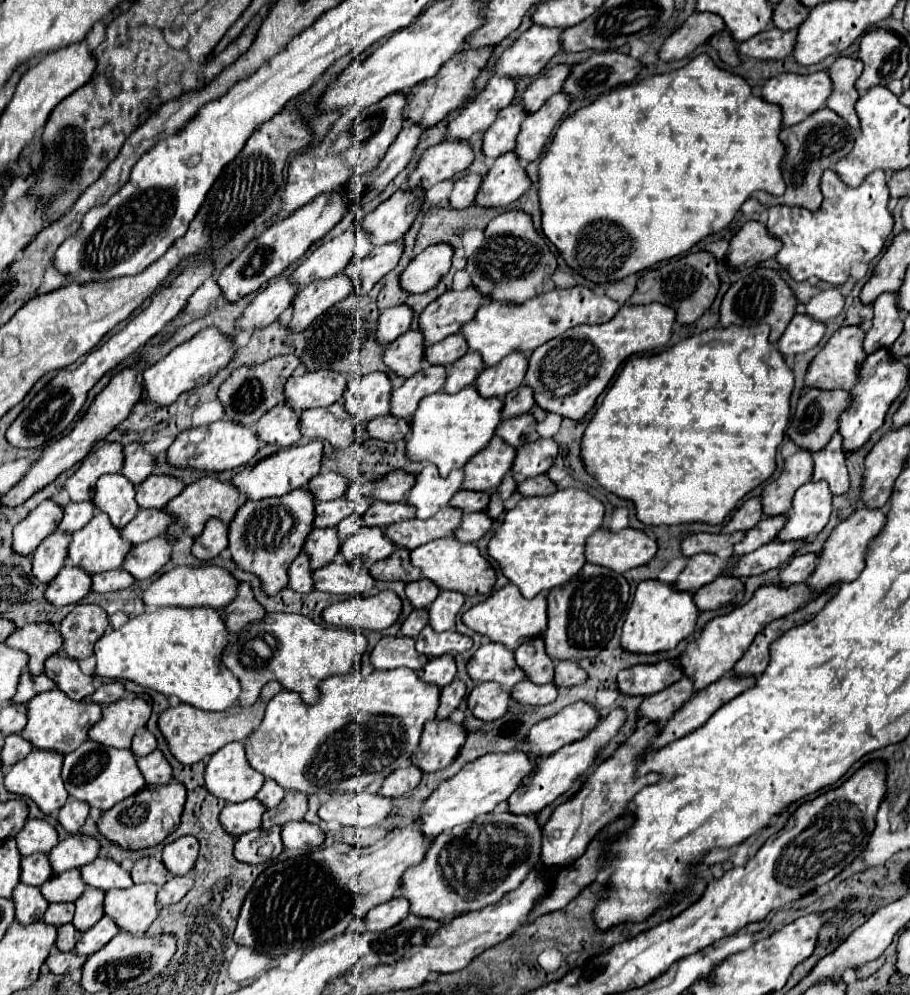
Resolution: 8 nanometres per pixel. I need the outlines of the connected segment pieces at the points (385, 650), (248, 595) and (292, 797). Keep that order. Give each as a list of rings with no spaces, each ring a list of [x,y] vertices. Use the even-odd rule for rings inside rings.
[[[383,637],[371,651],[371,663],[375,669],[397,669],[411,667],[419,671],[429,657],[417,653],[415,639],[411,637]]]
[[[241,583],[233,603],[225,607],[225,623],[229,633],[237,633],[251,621],[259,621],[267,615],[265,607],[255,599],[251,583]]]
[[[287,791],[285,799],[275,807],[267,809],[263,815],[261,827],[273,827],[273,825],[285,825],[289,821],[301,821],[307,813],[307,795],[301,791]]]

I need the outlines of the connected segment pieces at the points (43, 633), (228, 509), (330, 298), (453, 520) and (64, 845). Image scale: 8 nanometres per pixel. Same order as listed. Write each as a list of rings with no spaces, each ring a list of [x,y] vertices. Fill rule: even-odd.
[[[27,623],[11,633],[7,645],[25,651],[29,655],[29,671],[39,675],[45,659],[63,647],[63,635],[51,623]]]
[[[211,475],[201,477],[201,479],[197,479],[195,483],[187,485],[187,487],[181,491],[181,495],[177,495],[173,501],[169,501],[169,503],[165,505],[165,509],[177,517],[177,521],[175,521],[175,523],[171,525],[171,529],[167,531],[167,537],[169,537],[169,539],[171,539],[171,537],[177,539],[177,537],[181,537],[183,533],[189,535],[189,537],[197,537],[197,535],[203,531],[203,525],[205,525],[205,521],[207,521],[209,517],[217,517],[217,519],[229,523],[229,521],[235,517],[237,509],[239,509],[245,501],[247,501],[247,495],[245,495],[245,493],[237,493],[237,487],[235,487],[235,485],[225,483],[225,481],[219,481],[217,477],[211,477]]]
[[[339,273],[331,279],[319,279],[303,287],[293,301],[293,319],[289,327],[293,331],[303,331],[307,323],[319,317],[323,311],[333,307],[337,301],[353,293],[353,279],[345,273]]]
[[[443,507],[435,517],[429,519],[405,519],[385,529],[385,535],[399,547],[415,549],[427,541],[449,537],[461,525],[463,511],[457,507]]]
[[[69,835],[51,849],[49,859],[55,873],[63,873],[73,867],[83,867],[99,855],[101,843],[89,835]]]

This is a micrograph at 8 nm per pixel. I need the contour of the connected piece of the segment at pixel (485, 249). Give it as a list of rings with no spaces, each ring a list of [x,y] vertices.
[[[513,209],[501,213],[487,225],[485,243],[475,255],[467,259],[465,269],[471,275],[473,285],[493,301],[525,303],[535,295],[543,295],[545,291],[555,289],[551,275],[557,269],[557,259],[549,249],[549,241],[537,233],[531,215]]]

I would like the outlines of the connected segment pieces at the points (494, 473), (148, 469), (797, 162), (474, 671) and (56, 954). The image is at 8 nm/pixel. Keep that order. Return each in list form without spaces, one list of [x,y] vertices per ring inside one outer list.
[[[495,435],[491,445],[487,445],[483,453],[471,457],[471,461],[463,467],[465,469],[463,489],[473,489],[473,491],[497,489],[503,477],[511,471],[515,453],[517,453],[515,447],[511,447],[501,437]]]
[[[133,441],[129,445],[125,445],[125,465],[123,465],[123,475],[139,485],[141,481],[145,481],[157,467],[157,459],[155,455],[145,451],[145,445],[139,441]]]
[[[823,107],[817,113],[813,113],[811,117],[807,117],[807,121],[785,127],[781,131],[781,139],[787,145],[787,155],[781,165],[783,177],[787,181],[787,191],[781,197],[767,195],[767,193],[753,195],[753,197],[757,197],[763,205],[803,205],[811,211],[819,209],[819,205],[823,201],[823,193],[819,187],[821,175],[823,175],[825,167],[829,169],[835,165],[835,159],[843,159],[843,157],[847,157],[847,153],[851,153],[851,149],[855,145],[853,129],[847,125],[847,121],[843,121],[843,117],[839,117],[831,109]]]
[[[491,641],[473,653],[467,663],[467,671],[475,681],[497,681],[509,689],[527,677],[515,663],[515,653],[509,651],[503,643]]]
[[[53,949],[51,951],[51,957],[47,957],[45,963],[49,965],[51,973],[65,975],[65,973],[71,973],[71,971],[81,969],[85,961],[87,961],[87,957],[77,955],[75,951],[59,951],[59,949]]]

